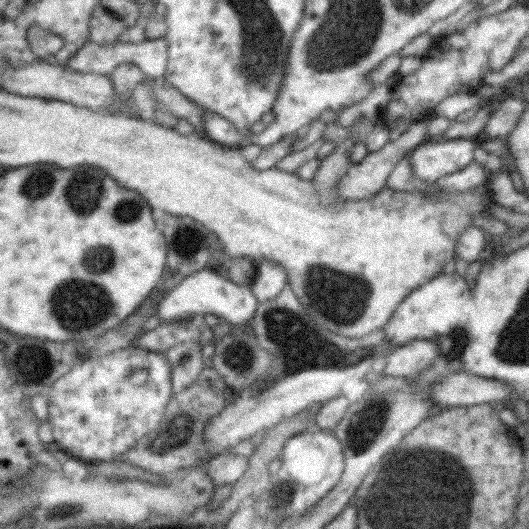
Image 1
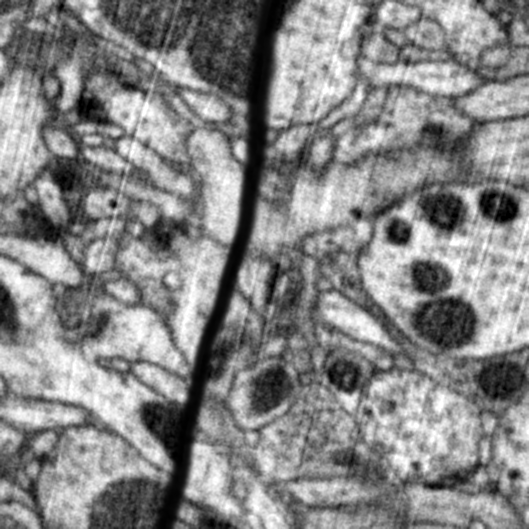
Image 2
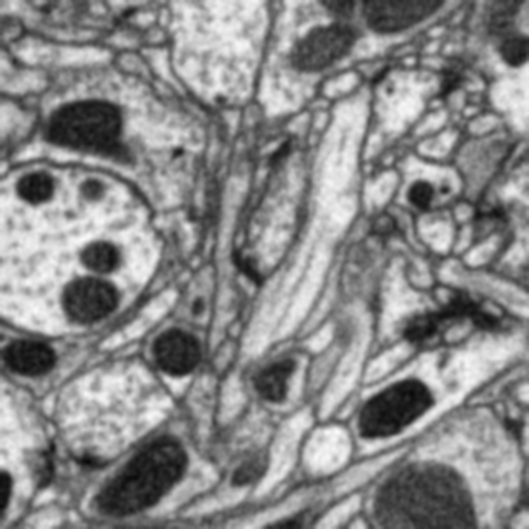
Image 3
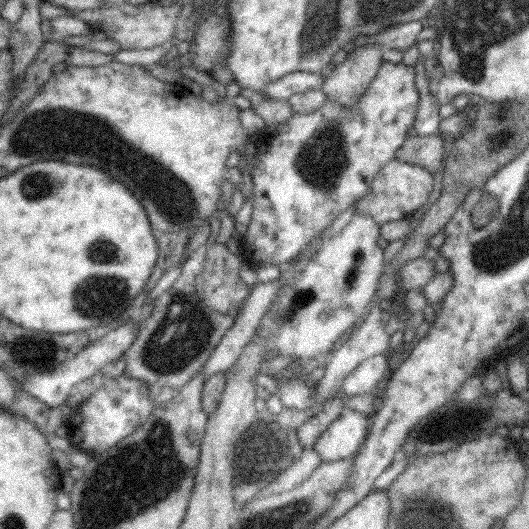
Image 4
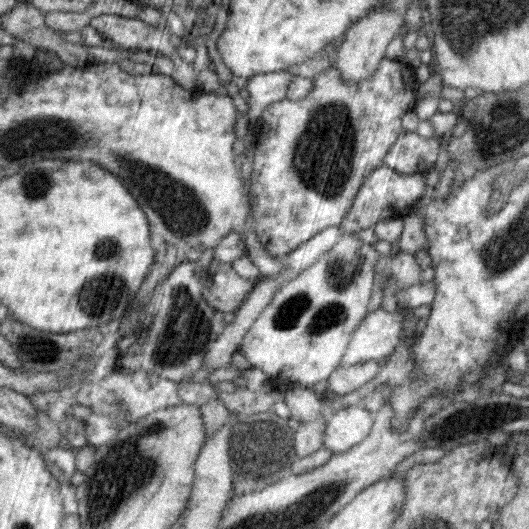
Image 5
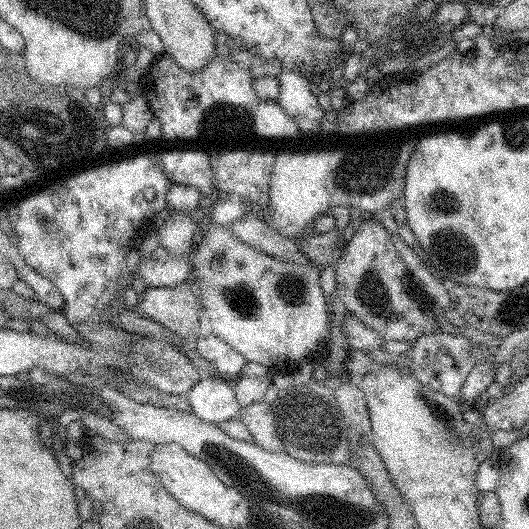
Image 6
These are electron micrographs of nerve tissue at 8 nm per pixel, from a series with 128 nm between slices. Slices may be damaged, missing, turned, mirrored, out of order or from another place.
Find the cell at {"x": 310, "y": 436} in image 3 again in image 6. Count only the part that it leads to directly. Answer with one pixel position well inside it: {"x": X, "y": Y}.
{"x": 211, "y": 400}

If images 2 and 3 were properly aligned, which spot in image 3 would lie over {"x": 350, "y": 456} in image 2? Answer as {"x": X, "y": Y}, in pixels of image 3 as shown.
{"x": 179, "y": 437}

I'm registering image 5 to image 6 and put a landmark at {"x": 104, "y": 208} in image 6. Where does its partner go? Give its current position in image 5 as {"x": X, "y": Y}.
{"x": 450, "y": 238}

